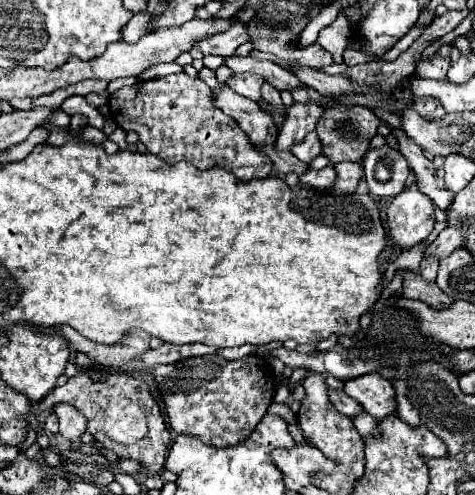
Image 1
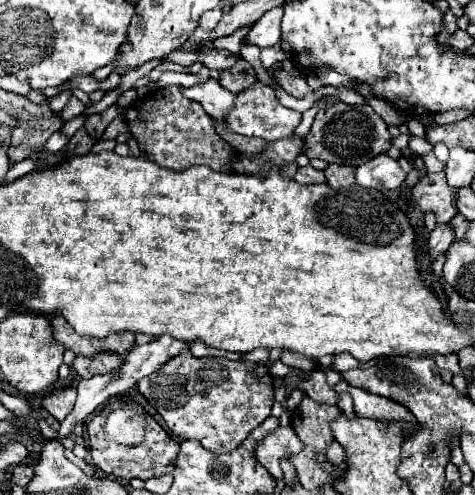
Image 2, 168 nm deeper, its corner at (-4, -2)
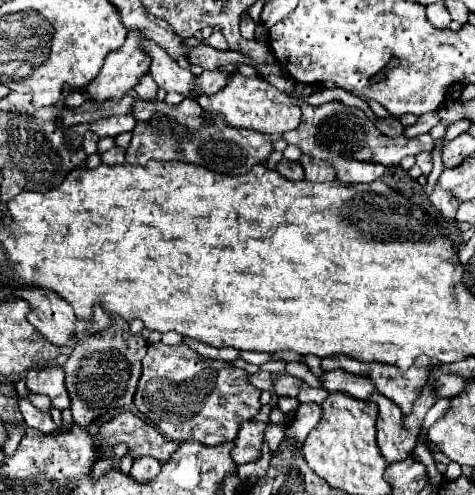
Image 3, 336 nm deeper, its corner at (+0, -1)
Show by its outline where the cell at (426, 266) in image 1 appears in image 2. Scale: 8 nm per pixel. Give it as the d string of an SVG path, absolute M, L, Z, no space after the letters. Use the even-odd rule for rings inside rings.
M440 223L436 225L436 229L430 233L430 239L428 239L428 253L430 253L430 259L436 261L438 255L446 253L448 247L454 243L454 231L448 223Z

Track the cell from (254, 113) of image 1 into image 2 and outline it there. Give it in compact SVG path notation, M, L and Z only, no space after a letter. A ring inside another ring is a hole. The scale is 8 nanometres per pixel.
M208 79L202 85L184 89L184 95L188 99L198 101L206 109L206 113L212 115L216 121L224 121L226 115L234 109L234 101L236 101L236 95L226 91L216 79Z

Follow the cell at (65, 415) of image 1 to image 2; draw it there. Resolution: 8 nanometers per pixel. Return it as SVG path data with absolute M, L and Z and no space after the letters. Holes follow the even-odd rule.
M64 389L64 391L56 391L44 397L42 405L52 417L56 417L58 421L64 421L66 415L72 411L74 401L76 401L76 389Z

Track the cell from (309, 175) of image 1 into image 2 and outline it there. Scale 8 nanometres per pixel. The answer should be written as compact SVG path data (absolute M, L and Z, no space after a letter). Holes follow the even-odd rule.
M300 167L294 175L294 181L302 183L302 185L310 185L310 183L326 183L326 177L322 171L316 171L314 167Z

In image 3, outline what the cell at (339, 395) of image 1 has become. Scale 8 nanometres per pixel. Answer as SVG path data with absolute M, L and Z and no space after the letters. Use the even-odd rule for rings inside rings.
M282 374L274 380L272 390L274 390L276 396L296 396L298 390L300 390L300 384L302 384L302 380L288 376L288 374Z

